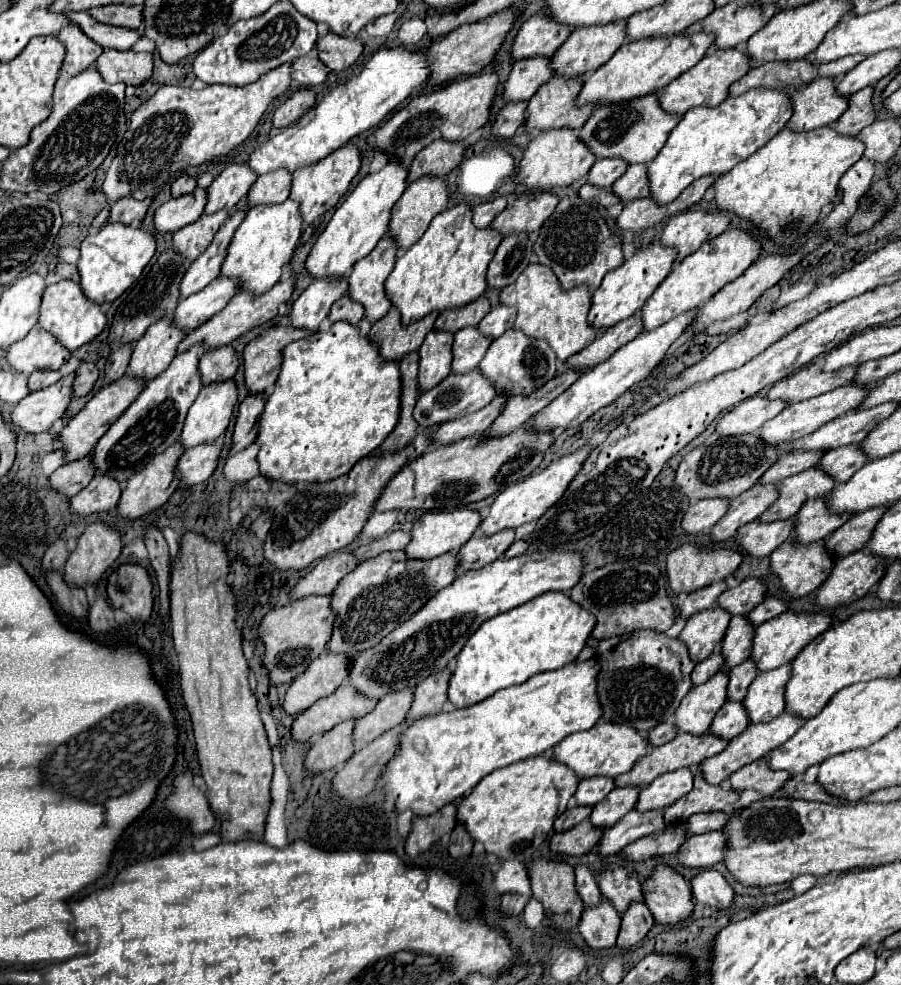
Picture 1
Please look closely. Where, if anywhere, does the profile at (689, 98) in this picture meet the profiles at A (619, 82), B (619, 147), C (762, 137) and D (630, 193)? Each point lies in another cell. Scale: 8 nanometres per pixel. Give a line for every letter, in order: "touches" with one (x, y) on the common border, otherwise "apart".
A: touches (686, 70)
B: touches (664, 108)
C: touches (705, 105)
D: apart

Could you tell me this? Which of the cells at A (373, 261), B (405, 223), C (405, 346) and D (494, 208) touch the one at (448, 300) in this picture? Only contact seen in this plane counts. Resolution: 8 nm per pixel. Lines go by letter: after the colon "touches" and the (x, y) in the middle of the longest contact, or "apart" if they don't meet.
A: touches (386, 280)
B: touches (425, 231)
C: touches (413, 321)
D: touches (474, 223)

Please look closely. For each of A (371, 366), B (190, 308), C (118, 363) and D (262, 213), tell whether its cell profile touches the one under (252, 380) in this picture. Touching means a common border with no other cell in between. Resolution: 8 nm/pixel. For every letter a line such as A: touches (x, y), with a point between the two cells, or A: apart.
A: touches (282, 359)
B: apart
C: apart
D: apart

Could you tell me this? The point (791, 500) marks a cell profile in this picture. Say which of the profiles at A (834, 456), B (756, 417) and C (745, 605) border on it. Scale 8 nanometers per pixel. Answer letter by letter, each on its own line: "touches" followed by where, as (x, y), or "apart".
A: touches (827, 473)
B: apart
C: apart

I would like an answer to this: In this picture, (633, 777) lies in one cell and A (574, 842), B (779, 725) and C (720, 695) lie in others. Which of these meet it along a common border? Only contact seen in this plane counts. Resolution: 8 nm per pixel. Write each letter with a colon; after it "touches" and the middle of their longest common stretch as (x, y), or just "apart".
A: apart
B: touches (714, 754)
C: touches (693, 732)

